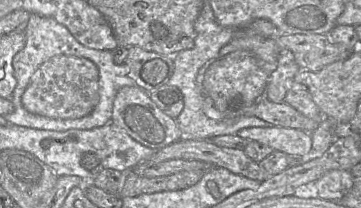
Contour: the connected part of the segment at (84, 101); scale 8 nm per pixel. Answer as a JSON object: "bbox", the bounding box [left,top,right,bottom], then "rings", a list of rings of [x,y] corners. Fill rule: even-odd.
{"bbox":[22,55,99,119],"rings":[[[58,55],[44,62],[31,76],[22,95],[23,107],[32,114],[55,119],[89,115],[99,102],[99,69],[89,59]]]}

